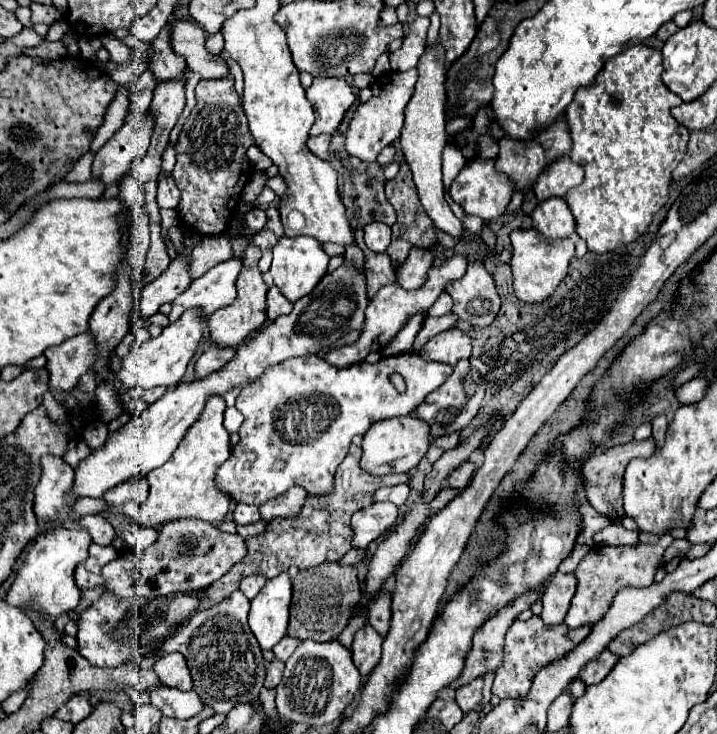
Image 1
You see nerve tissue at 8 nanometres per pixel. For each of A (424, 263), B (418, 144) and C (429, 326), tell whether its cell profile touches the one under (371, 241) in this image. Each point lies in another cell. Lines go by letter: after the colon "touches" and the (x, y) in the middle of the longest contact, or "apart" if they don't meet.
A: apart
B: apart
C: apart

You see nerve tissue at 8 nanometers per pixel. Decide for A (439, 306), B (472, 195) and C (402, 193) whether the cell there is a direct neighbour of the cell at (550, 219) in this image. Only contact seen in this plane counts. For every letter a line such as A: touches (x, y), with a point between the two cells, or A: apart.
A: apart
B: apart
C: apart

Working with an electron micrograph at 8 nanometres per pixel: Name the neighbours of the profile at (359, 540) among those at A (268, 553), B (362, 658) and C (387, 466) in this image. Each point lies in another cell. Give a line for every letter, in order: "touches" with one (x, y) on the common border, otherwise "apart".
A: touches (350, 521)
B: apart
C: apart

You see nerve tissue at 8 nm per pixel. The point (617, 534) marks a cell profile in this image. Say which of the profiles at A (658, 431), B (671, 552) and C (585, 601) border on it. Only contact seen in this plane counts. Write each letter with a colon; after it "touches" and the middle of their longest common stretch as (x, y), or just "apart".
A: apart
B: apart
C: touches (616, 545)

